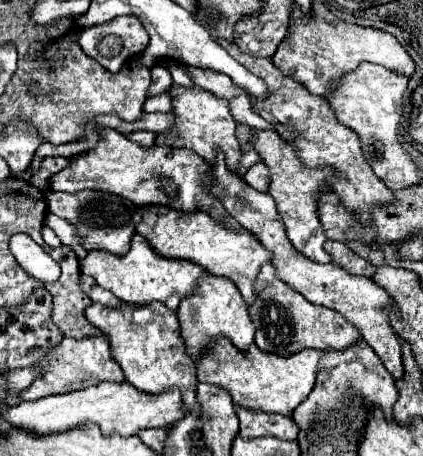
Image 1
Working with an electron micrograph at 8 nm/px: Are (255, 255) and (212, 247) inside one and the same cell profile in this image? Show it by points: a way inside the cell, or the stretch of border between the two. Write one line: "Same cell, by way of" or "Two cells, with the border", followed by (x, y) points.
Same cell, by way of (235, 248), (219, 246)

